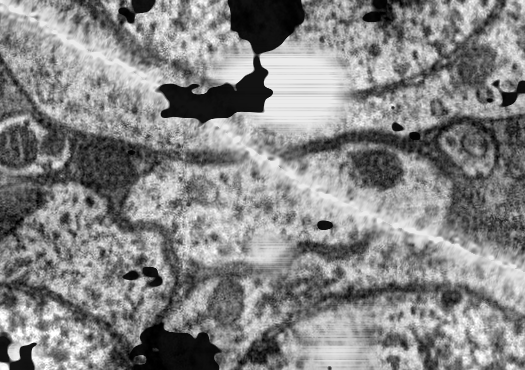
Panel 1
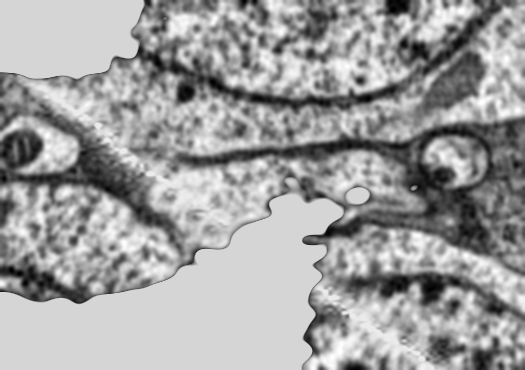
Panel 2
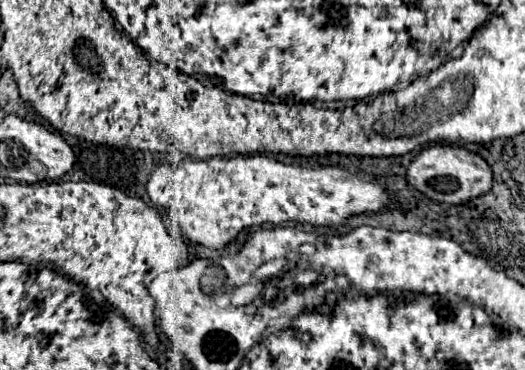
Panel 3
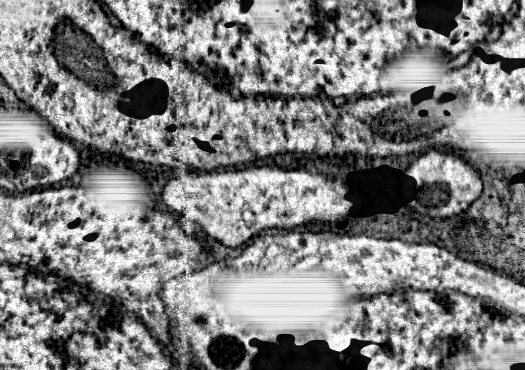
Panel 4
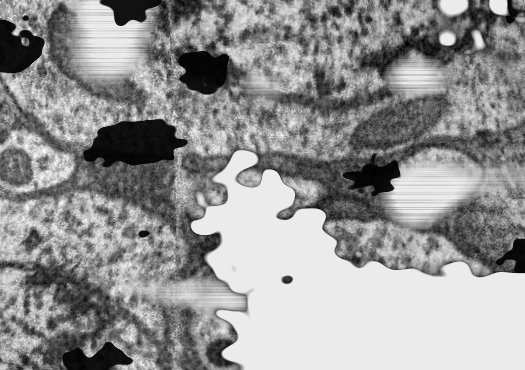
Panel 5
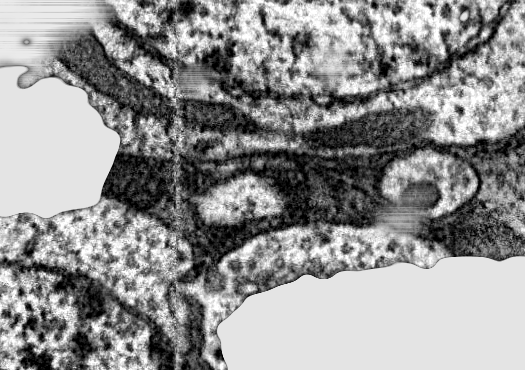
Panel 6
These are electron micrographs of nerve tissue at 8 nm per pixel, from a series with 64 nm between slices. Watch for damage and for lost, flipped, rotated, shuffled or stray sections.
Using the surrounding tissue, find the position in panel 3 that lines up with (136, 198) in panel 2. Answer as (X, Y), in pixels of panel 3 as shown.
(131, 190)

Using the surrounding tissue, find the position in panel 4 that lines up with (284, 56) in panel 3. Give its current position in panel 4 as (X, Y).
(281, 54)

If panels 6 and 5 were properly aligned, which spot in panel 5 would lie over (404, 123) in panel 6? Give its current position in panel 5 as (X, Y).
(402, 124)

